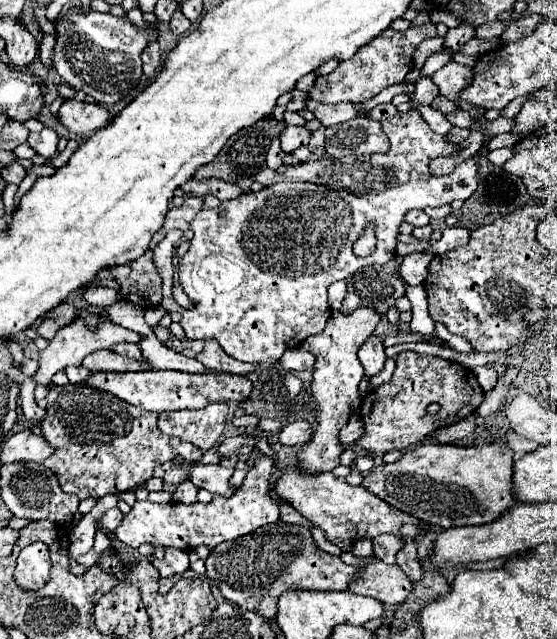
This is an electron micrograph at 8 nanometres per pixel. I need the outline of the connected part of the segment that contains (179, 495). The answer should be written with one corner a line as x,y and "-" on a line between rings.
190,480
180,482
180,484
176,486
174,500
176,500
176,502
182,502
182,504
192,504
192,502
196,502
196,492
198,492
198,488
196,488

